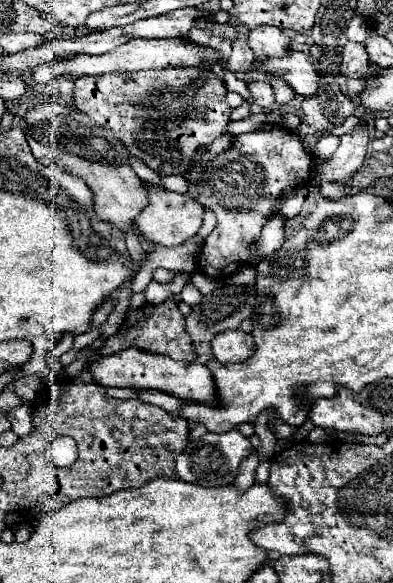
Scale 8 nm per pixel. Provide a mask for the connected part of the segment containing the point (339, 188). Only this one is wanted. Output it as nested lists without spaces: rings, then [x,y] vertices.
[[[360,118],[356,128],[344,136],[340,136],[340,146],[332,158],[324,162],[324,170],[320,174],[320,190],[328,200],[344,198],[346,180],[350,174],[356,174],[362,168],[370,142],[370,126]]]

